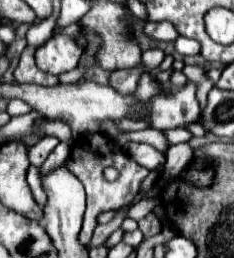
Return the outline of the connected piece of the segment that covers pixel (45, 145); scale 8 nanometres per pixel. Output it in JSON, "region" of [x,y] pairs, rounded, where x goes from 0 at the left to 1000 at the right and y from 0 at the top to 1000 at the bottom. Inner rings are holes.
{"region":[[[179,535],[179,543],[145,566],[145,581],[120,581],[128,636],[154,643],[154,651],[171,651],[179,628],[205,612],[205,597],[248,566],[248,550],[256,550],[248,535]]]}

